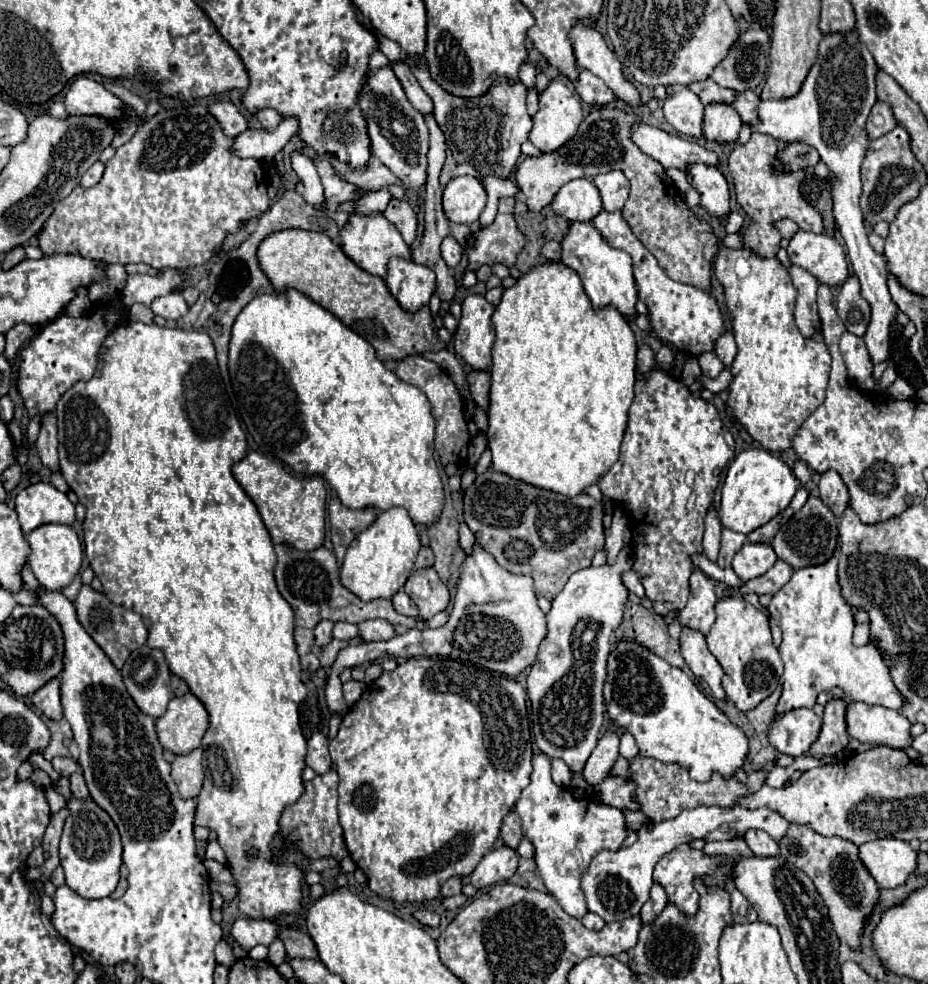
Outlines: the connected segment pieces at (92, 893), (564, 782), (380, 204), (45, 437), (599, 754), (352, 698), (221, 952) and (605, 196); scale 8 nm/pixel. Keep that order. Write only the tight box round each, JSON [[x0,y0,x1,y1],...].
[[59,798,121,898],[551,758,573,788],[343,188,393,214],[37,414,59,472],[581,730,619,786],[343,680,367,706],[215,940,235,966],[593,170,629,212]]

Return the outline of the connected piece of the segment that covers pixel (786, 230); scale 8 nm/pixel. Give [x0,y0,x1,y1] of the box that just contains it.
[773,218,799,240]

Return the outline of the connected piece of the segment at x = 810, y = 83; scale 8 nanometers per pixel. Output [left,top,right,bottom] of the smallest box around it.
[749,30,897,364]

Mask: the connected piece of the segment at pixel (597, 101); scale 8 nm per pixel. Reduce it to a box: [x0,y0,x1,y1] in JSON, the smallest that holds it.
[577,70,615,106]

